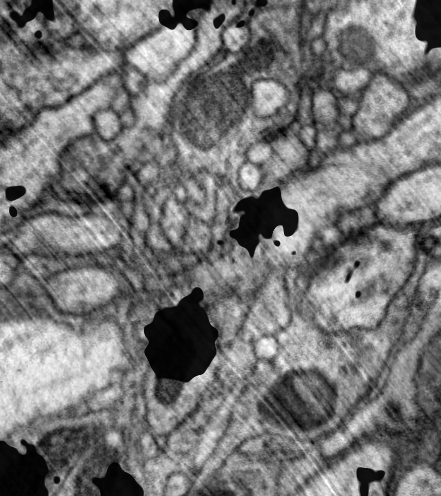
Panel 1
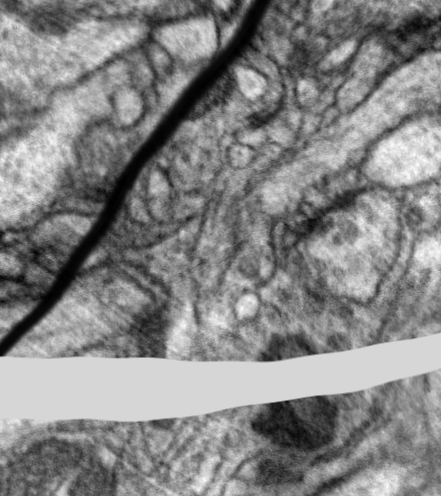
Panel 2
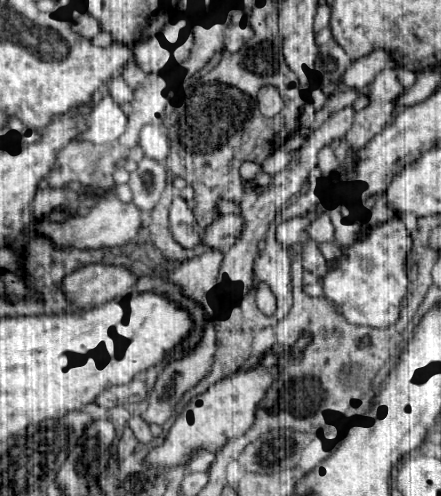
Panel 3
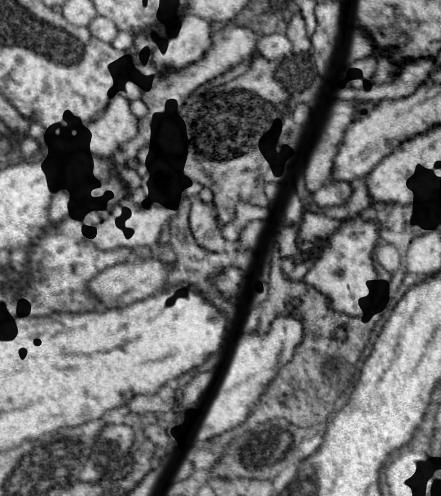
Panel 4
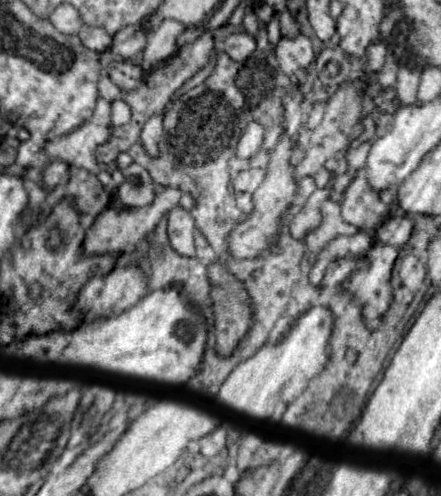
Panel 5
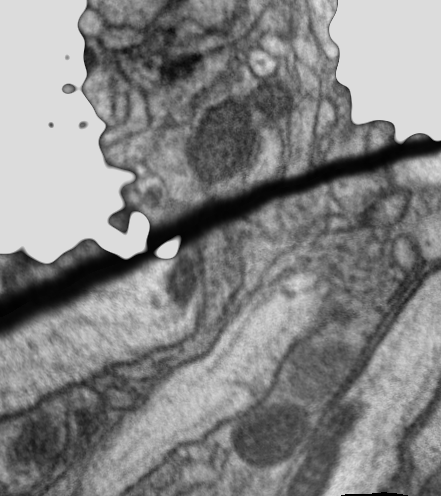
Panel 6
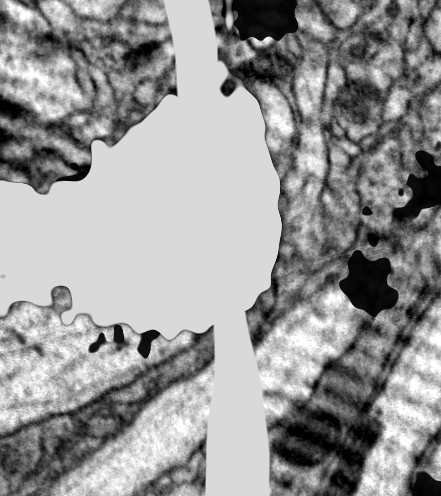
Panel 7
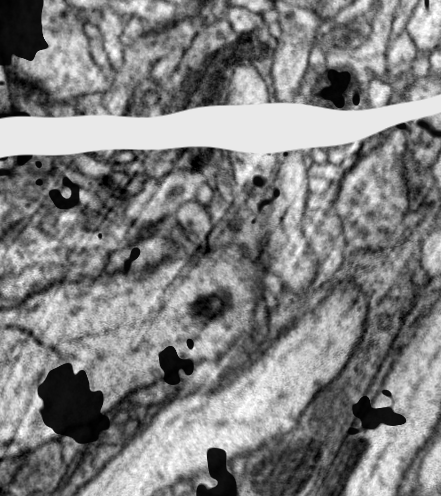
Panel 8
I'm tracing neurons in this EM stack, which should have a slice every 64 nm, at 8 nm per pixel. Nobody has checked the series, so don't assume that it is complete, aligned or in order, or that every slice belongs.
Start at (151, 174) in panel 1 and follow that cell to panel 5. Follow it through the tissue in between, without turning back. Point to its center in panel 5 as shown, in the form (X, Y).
(150, 139)

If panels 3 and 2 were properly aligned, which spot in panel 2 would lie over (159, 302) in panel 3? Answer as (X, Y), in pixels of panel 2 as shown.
(136, 275)

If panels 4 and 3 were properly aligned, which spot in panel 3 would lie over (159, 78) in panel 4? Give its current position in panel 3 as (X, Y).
(146, 74)

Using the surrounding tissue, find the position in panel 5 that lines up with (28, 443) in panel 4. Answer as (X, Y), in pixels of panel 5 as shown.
(19, 417)

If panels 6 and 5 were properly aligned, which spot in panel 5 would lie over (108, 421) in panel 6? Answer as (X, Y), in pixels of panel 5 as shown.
(114, 420)

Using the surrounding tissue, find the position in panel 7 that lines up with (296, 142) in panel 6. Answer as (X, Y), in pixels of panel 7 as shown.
(306, 107)

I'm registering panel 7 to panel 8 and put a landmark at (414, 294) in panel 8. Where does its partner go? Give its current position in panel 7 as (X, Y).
(423, 287)

